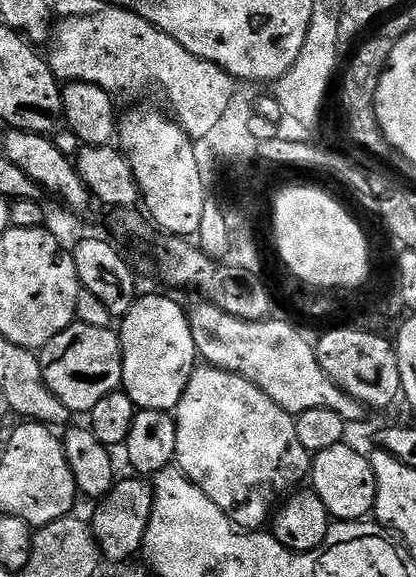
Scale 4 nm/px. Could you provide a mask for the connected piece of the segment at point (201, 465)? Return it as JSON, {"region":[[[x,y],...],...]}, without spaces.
{"region":[[[203,364],[201,367],[195,368],[194,374],[188,379],[188,385],[184,387],[184,393],[180,395],[180,403],[172,411],[174,422],[176,423],[176,465],[182,470],[189,481],[191,481],[198,492],[206,496],[207,501],[214,504],[215,509],[224,511],[224,515],[228,515],[228,519],[233,525],[237,525],[243,531],[258,531],[263,528],[262,525],[271,520],[272,514],[275,512],[276,506],[291,491],[297,490],[301,481],[307,480],[310,471],[310,462],[312,453],[305,449],[300,443],[297,435],[297,423],[295,418],[288,411],[281,409],[272,399],[268,399],[268,395],[264,395],[264,391],[260,391],[260,387],[256,387],[248,379],[244,379],[235,373],[229,373],[223,369],[218,369],[214,365]]]}

